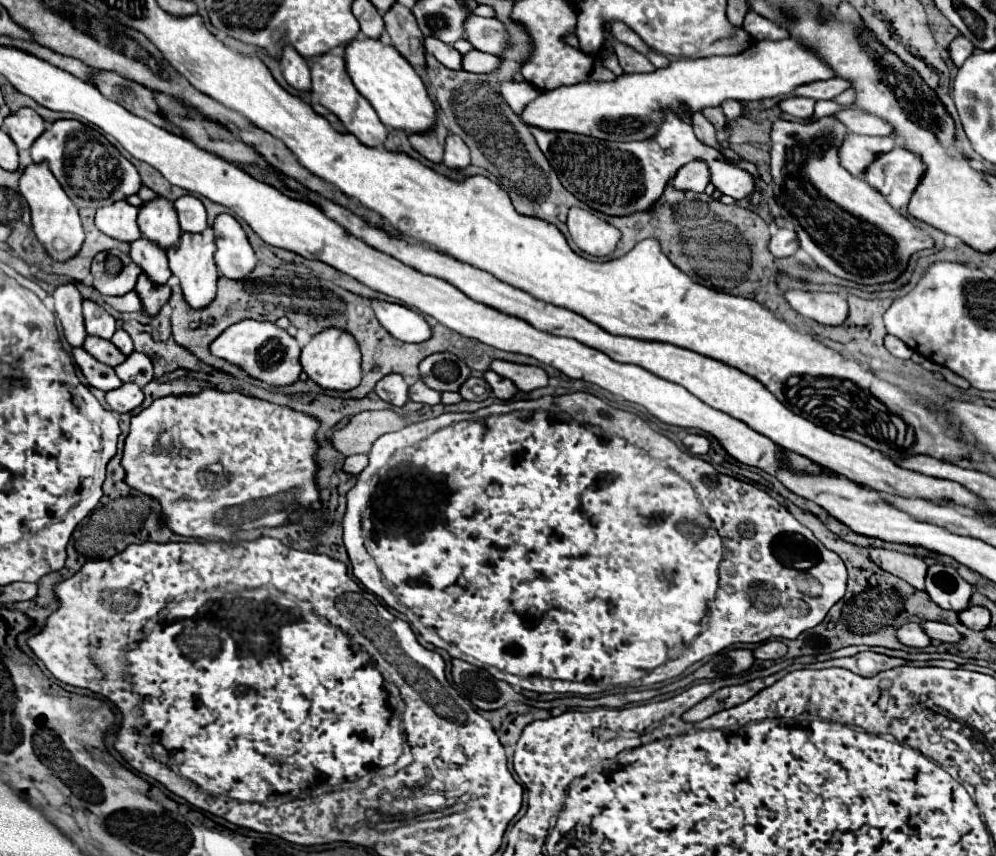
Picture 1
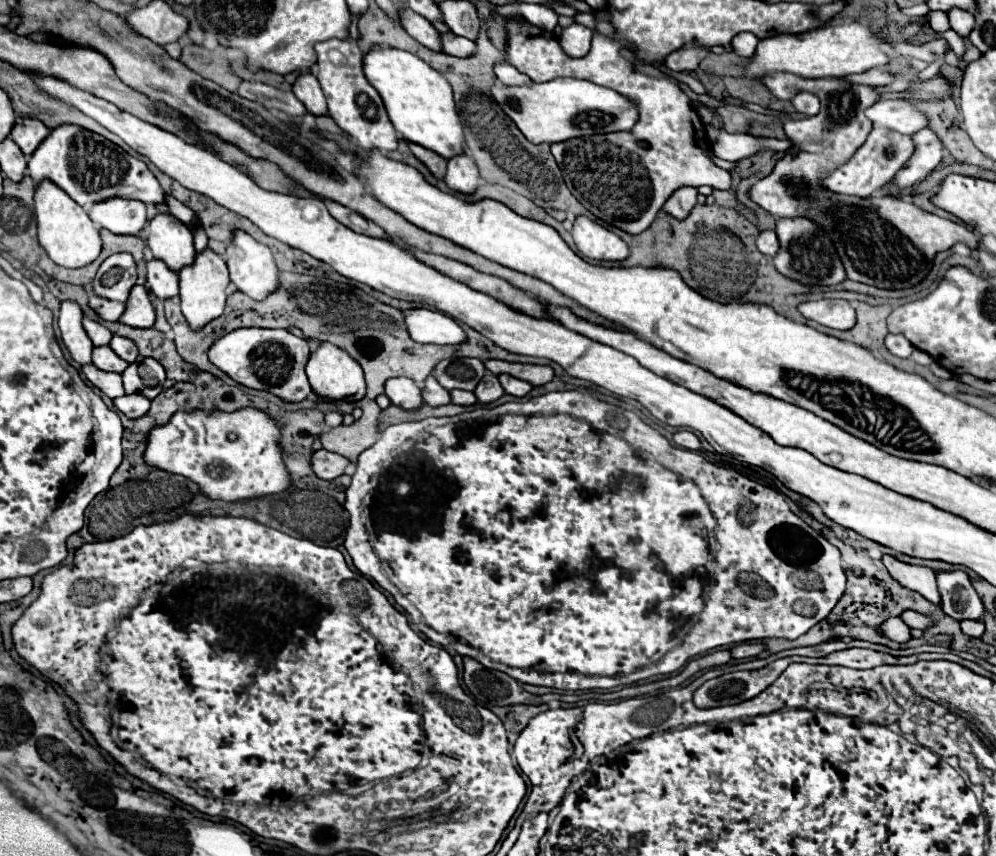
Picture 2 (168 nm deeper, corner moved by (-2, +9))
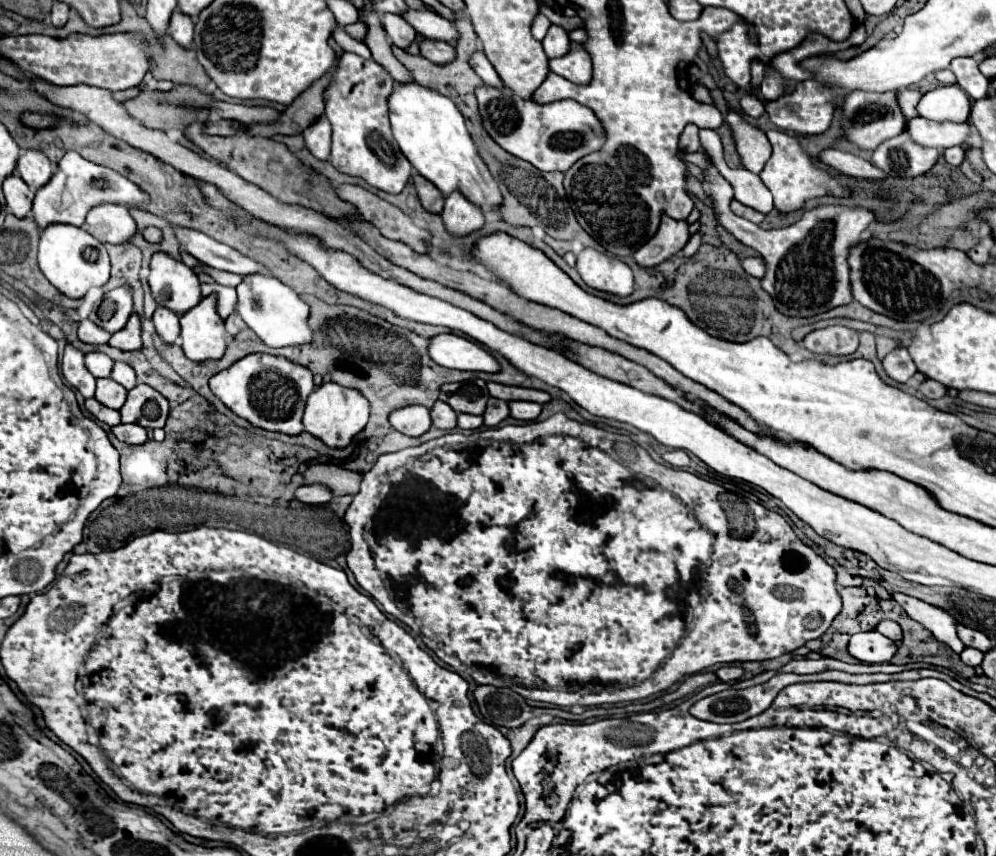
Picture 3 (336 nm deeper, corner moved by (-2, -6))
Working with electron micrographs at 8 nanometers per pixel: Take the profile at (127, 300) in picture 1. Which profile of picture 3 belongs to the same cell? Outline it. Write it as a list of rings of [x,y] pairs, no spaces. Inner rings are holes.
[[[90,319],[80,321],[78,325],[78,339],[82,343],[92,343],[92,345],[102,345],[108,343],[110,335],[106,335],[106,331],[102,331],[98,325],[94,325]]]

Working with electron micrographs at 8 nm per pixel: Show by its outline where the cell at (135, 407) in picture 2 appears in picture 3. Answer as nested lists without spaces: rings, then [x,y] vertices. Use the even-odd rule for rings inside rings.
[[[134,425],[112,427],[112,433],[116,435],[116,439],[130,443],[130,445],[142,445],[142,443],[148,441],[148,433],[142,431],[142,427],[134,427]]]

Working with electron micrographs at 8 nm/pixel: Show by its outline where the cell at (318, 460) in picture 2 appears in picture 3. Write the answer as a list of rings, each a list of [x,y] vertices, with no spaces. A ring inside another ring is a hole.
[[[298,487],[294,491],[294,497],[306,505],[322,505],[332,499],[332,495],[330,495],[330,491],[326,491],[326,487]]]

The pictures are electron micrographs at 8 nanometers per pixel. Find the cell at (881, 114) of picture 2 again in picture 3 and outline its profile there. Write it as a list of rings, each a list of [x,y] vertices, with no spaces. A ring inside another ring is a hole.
[[[916,117],[908,121],[906,133],[924,147],[948,149],[954,145],[962,145],[970,135],[970,127],[968,123],[934,123],[924,117]]]

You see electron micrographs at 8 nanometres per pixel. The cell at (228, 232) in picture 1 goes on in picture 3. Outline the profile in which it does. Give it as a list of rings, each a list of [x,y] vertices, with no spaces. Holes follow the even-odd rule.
[[[248,275],[236,289],[238,289],[238,315],[266,347],[276,349],[312,343],[312,329],[308,325],[310,307],[300,299],[300,295],[294,289],[280,283],[276,277],[268,275]]]

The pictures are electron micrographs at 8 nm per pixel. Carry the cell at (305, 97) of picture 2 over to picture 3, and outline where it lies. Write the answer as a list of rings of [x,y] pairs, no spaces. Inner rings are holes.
[[[318,119],[318,125],[308,127],[304,133],[306,149],[320,161],[328,161],[330,157],[330,123],[328,119]]]

